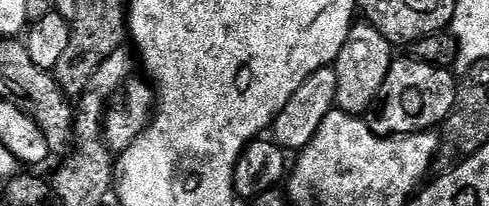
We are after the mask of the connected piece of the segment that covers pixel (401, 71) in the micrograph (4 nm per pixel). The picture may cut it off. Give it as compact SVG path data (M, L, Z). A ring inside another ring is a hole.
M412 58L394 59L379 94L363 119L376 136L410 136L413 132L428 132L444 125L455 106L458 81L447 68L437 68Z

